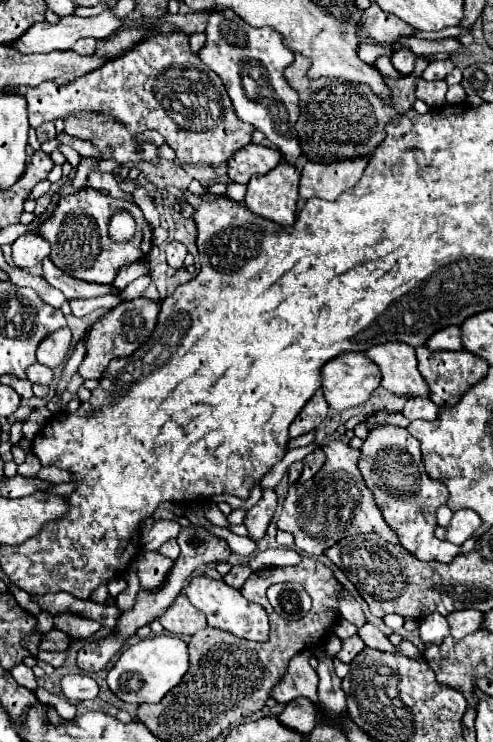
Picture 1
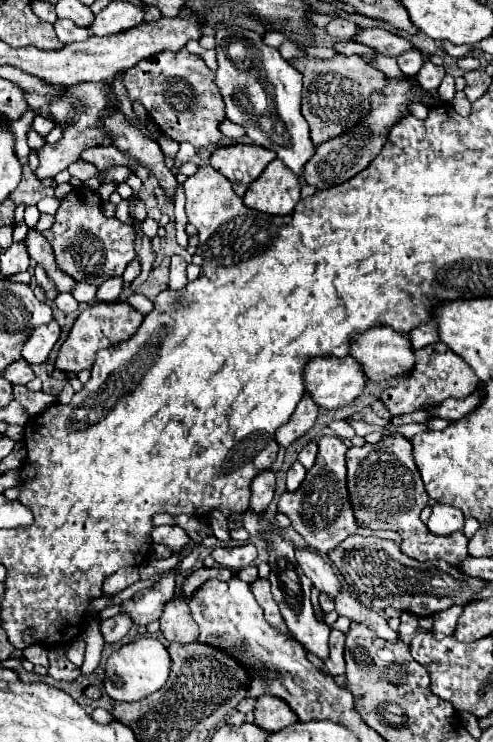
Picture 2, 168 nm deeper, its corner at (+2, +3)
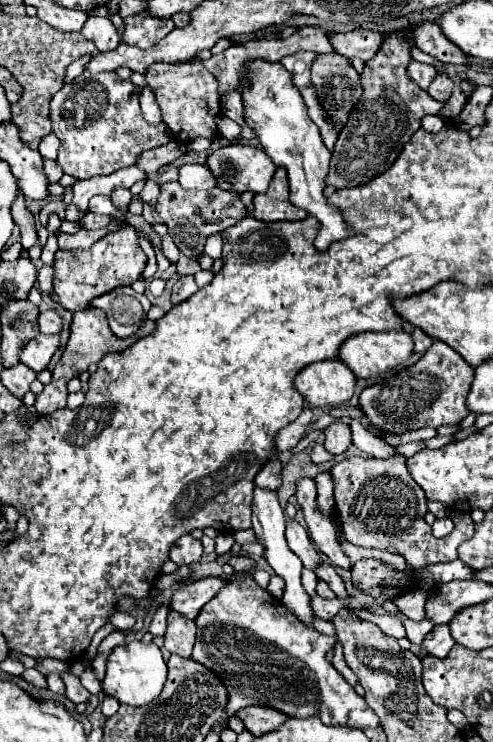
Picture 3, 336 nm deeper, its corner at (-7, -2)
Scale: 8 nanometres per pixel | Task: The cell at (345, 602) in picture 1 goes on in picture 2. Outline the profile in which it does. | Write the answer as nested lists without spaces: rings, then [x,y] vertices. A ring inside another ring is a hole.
[[[296,549],[295,554],[297,563],[303,572],[313,580],[313,586],[319,592],[327,594],[329,598],[335,598],[343,590],[341,580],[333,572],[333,566],[326,562],[321,555],[309,549]]]

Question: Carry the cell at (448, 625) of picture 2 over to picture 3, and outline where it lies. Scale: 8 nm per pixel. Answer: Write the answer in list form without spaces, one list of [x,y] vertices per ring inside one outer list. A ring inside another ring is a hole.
[[[434,625],[432,633],[428,633],[422,641],[422,647],[426,653],[430,653],[432,657],[446,657],[446,653],[452,649],[454,639],[450,637],[450,629],[448,625]]]

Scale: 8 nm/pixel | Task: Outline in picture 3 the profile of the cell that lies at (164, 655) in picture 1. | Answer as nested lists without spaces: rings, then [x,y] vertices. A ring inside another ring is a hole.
[[[130,641],[112,649],[106,661],[106,677],[102,681],[104,695],[116,697],[120,703],[142,707],[154,701],[166,683],[166,663],[162,659],[162,651],[152,643],[144,645],[142,641]]]

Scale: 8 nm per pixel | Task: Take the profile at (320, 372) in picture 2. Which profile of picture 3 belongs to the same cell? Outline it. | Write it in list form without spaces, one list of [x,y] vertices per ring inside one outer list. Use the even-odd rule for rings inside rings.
[[[338,359],[312,363],[294,379],[298,393],[314,407],[338,407],[346,403],[354,395],[354,385],[354,373]]]

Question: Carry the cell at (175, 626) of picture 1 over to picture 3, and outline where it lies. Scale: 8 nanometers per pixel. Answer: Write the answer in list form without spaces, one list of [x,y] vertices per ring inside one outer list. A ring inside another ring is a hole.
[[[168,613],[168,631],[164,635],[164,647],[180,657],[190,657],[196,641],[196,623],[180,613]]]

